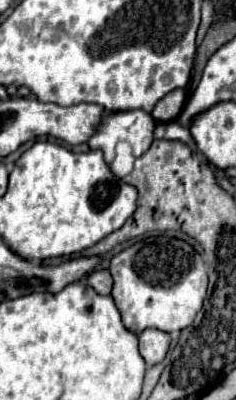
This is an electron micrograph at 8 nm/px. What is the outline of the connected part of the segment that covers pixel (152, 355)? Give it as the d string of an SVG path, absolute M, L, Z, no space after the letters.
M146 329L140 333L140 355L148 367L160 363L170 347L170 335L158 329Z

